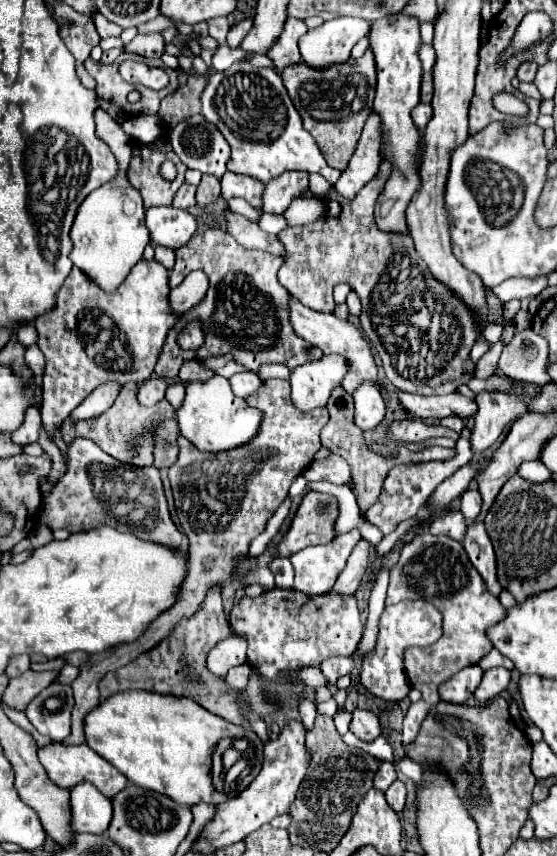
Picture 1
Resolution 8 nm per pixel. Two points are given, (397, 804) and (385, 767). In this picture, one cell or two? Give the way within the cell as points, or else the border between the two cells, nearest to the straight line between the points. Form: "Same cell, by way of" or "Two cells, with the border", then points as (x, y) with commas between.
Two cells, with the border (385, 793), (386, 790), (394, 783), (394, 780), (397, 779)

